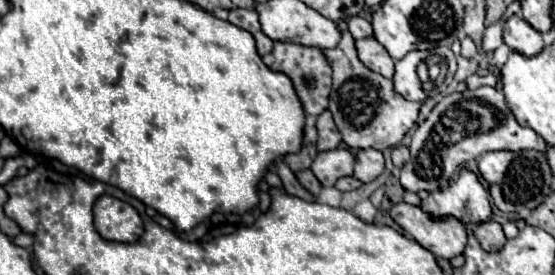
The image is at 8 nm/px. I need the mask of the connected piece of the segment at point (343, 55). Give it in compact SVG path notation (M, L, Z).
M345 22L341 26L341 42L333 50L325 50L331 68L333 68L333 90L329 96L329 112L333 114L335 126L347 148L375 148L385 150L397 146L403 136L411 130L419 114L419 102L409 102L399 94L393 94L391 80L381 74L371 72L357 58L357 50L353 46L353 36L345 30Z

